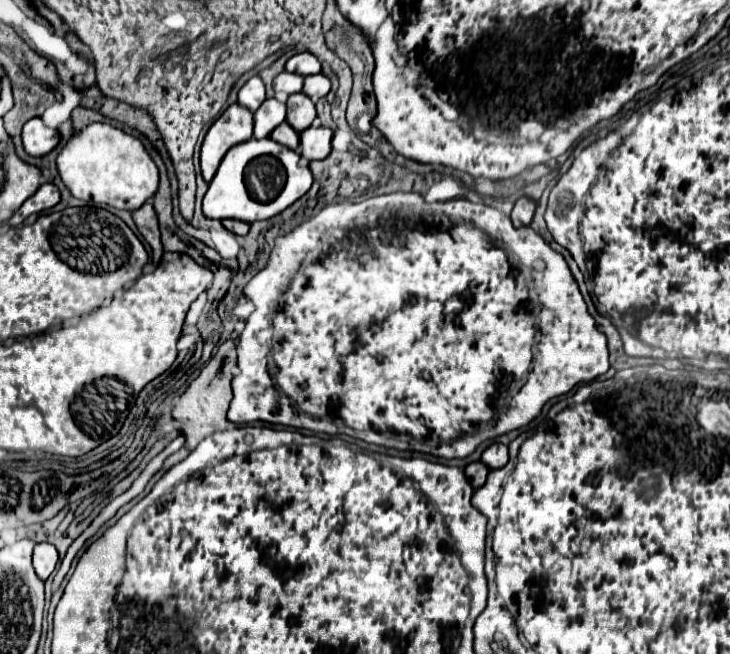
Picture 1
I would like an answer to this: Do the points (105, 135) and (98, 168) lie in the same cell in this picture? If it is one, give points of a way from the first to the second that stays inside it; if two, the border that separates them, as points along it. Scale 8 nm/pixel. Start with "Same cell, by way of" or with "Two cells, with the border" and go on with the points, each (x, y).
Same cell, by way of (101, 152)

